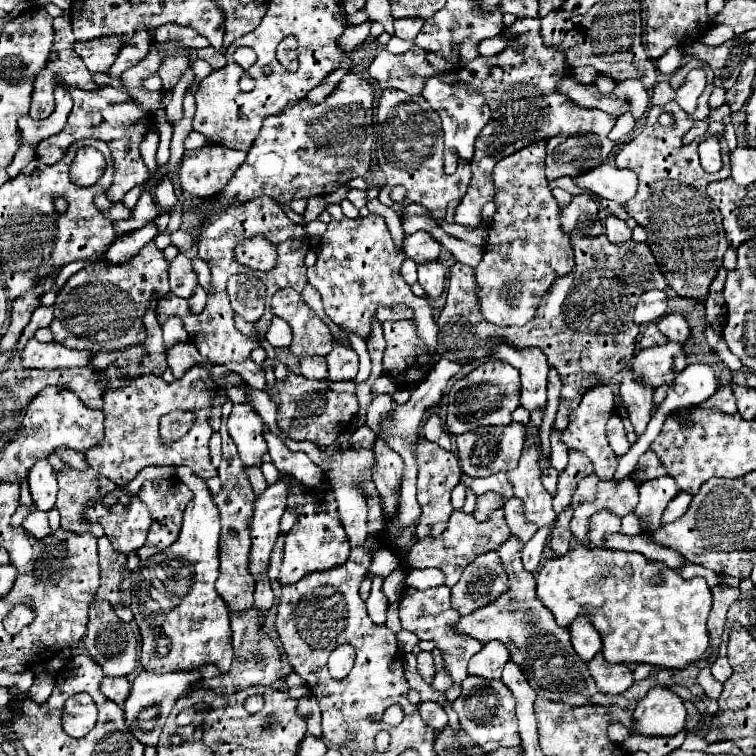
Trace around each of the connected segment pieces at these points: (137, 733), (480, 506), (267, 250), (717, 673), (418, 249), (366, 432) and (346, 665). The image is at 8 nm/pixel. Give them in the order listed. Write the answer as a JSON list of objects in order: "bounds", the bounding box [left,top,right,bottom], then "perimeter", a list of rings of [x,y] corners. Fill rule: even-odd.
[{"bounds":[124,671,200,747],"perimeter":[[[142,671],[134,679],[132,689],[130,689],[130,695],[124,701],[124,719],[126,719],[126,725],[128,725],[130,733],[142,745],[152,745],[152,747],[158,745],[158,737],[162,733],[162,727],[166,723],[166,717],[168,717],[170,709],[174,707],[174,703],[186,691],[192,689],[192,685],[196,683],[198,675],[200,675],[200,671],[190,671],[190,673],[186,673],[186,671],[184,673],[164,673],[164,675]]]},{"bounds":[474,493,504,521],"perimeter":[[[484,493],[484,495],[480,495],[478,497],[478,501],[476,501],[476,509],[474,509],[474,517],[478,519],[478,521],[484,521],[492,511],[496,511],[496,509],[500,509],[504,505],[504,497],[502,495],[498,495],[498,493]]]},{"bounds":[236,237,276,271],"perimeter":[[[244,237],[240,245],[236,245],[236,261],[250,269],[268,271],[276,265],[276,247],[266,237]]]},{"bounds":[712,643,732,683],"perimeter":[[[722,643],[722,653],[718,653],[718,659],[716,659],[714,665],[712,665],[712,675],[714,675],[720,683],[724,683],[724,681],[732,675],[732,667],[730,667],[730,663],[728,663],[728,659],[726,659],[726,653],[724,653],[724,643]]]},{"bounds":[404,231,440,265],"perimeter":[[[416,231],[414,235],[404,239],[404,253],[414,259],[418,265],[424,261],[438,261],[440,245],[426,231]]]},{"bounds":[352,425,376,451],"perimeter":[[[366,425],[358,427],[358,429],[352,433],[352,445],[356,445],[356,451],[360,451],[360,449],[372,449],[374,439],[376,439],[376,435],[374,435]]]},{"bounds":[328,645,356,679],"perimeter":[[[340,645],[332,651],[330,655],[330,661],[328,661],[328,669],[330,669],[330,675],[336,677],[336,679],[342,679],[344,675],[350,673],[352,665],[354,665],[354,659],[356,659],[356,653],[352,649],[352,645]]]}]

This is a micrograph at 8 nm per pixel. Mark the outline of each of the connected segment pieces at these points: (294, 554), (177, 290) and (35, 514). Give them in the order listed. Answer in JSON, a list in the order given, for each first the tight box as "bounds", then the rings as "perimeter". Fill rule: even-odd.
[{"bounds":[280,473,350,585],"perimeter":[[[280,473],[280,477],[290,479],[290,491],[288,491],[288,511],[294,511],[298,515],[298,521],[286,535],[286,547],[284,547],[284,561],[280,569],[280,583],[290,585],[300,581],[304,575],[314,571],[328,571],[330,567],[344,563],[350,553],[348,535],[344,533],[338,505],[334,499],[334,489],[330,481],[322,481],[316,489],[308,489],[300,485],[292,475]]]},{"bounds":[168,253,198,299],"perimeter":[[[180,253],[168,269],[170,275],[170,291],[182,299],[188,299],[194,295],[194,289],[198,285],[196,273],[192,269],[192,259],[188,259],[184,253]]]},{"bounds":[22,509,52,539],"perimeter":[[[34,509],[28,517],[26,517],[26,521],[24,521],[24,525],[22,525],[22,529],[26,531],[26,533],[30,533],[34,539],[44,539],[44,537],[48,537],[52,531],[50,531],[50,527],[48,527],[48,517],[46,517],[46,513],[44,511],[38,511],[38,509]]]}]

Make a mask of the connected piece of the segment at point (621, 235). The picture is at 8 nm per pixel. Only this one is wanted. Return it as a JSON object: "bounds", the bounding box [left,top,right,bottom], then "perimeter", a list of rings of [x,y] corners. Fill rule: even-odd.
{"bounds":[606,217,632,243],"perimeter":[[[608,217],[606,219],[606,237],[612,243],[626,243],[632,239],[632,229],[628,229],[628,225],[624,221],[620,221],[618,217]]]}

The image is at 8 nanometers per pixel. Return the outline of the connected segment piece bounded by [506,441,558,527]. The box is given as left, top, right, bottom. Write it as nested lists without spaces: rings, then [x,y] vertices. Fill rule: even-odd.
[[[536,441],[524,449],[518,467],[506,473],[508,481],[514,487],[514,497],[520,497],[524,501],[524,517],[536,523],[538,527],[552,525],[558,519],[558,515],[552,509],[552,495],[544,489],[540,481],[540,455],[542,453]]]

